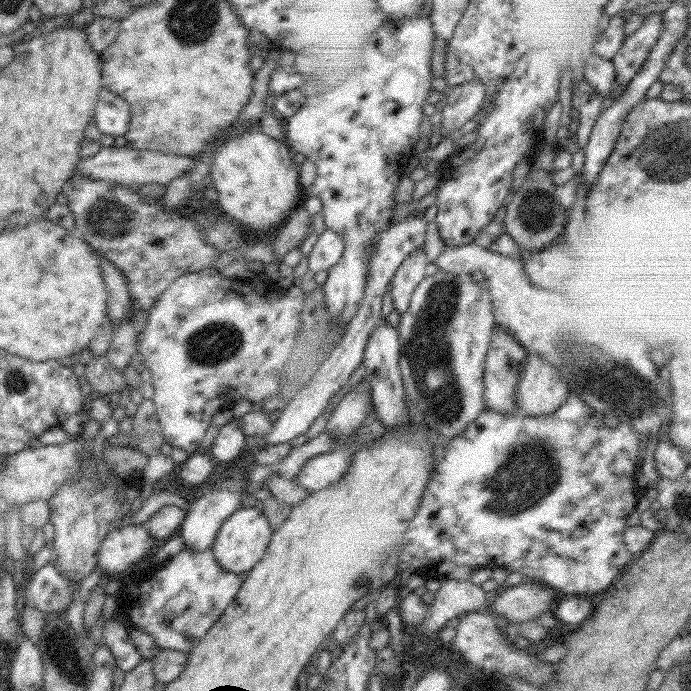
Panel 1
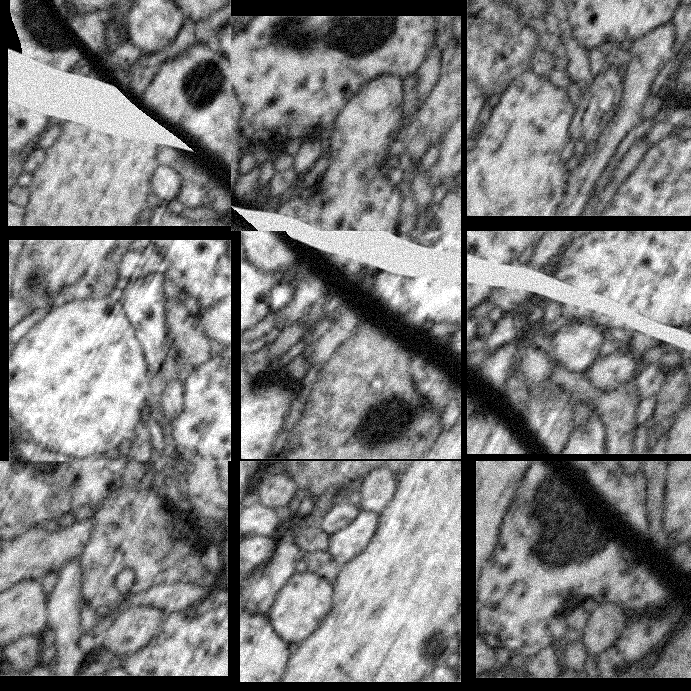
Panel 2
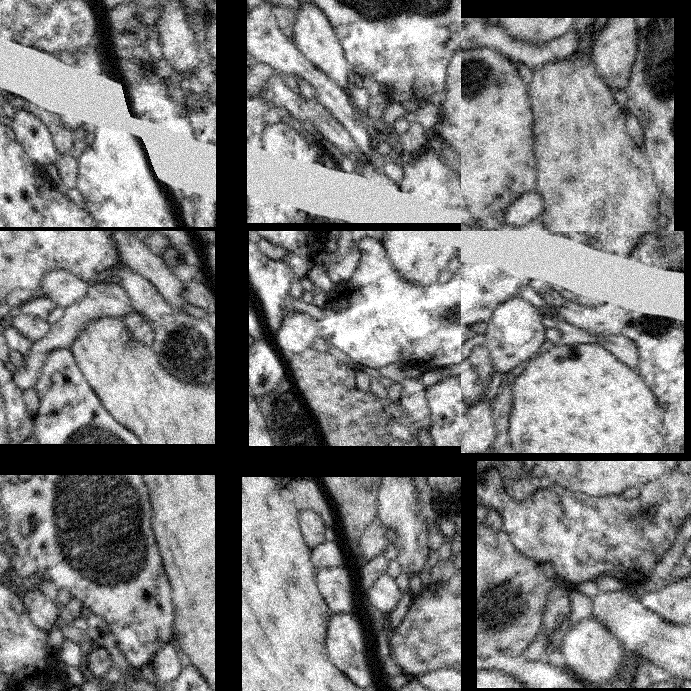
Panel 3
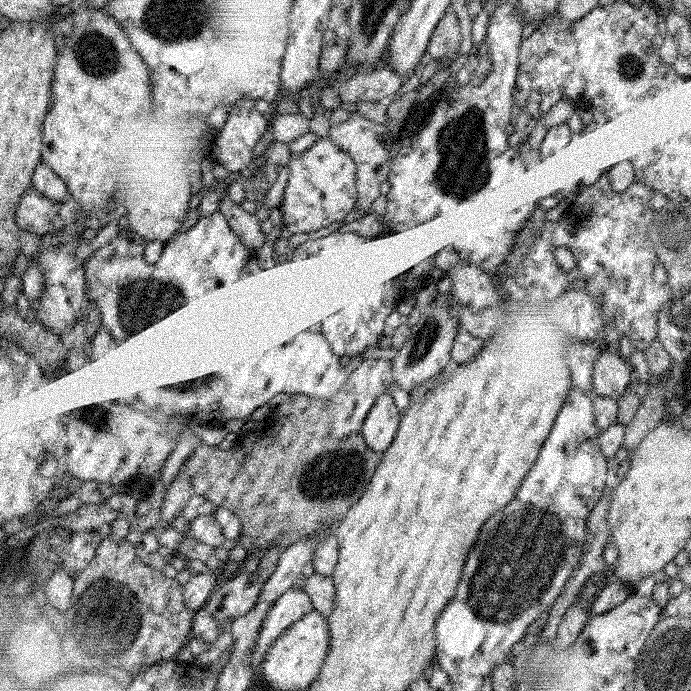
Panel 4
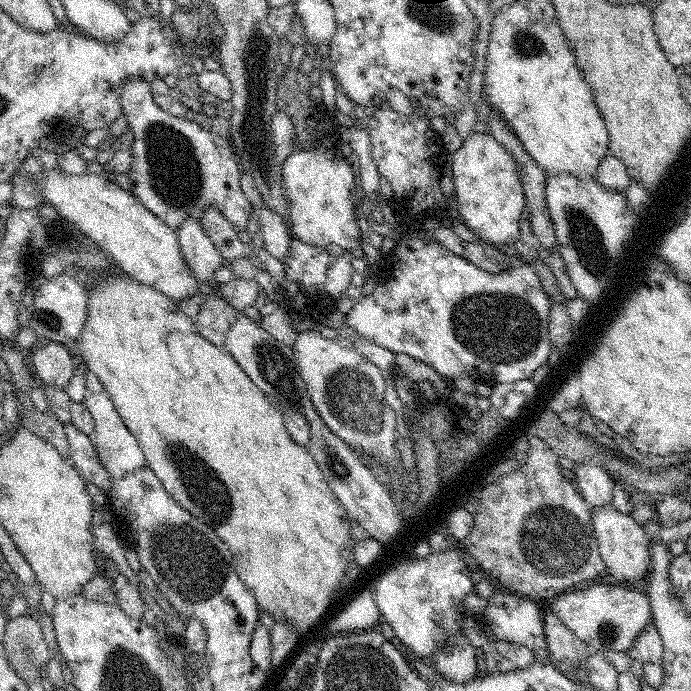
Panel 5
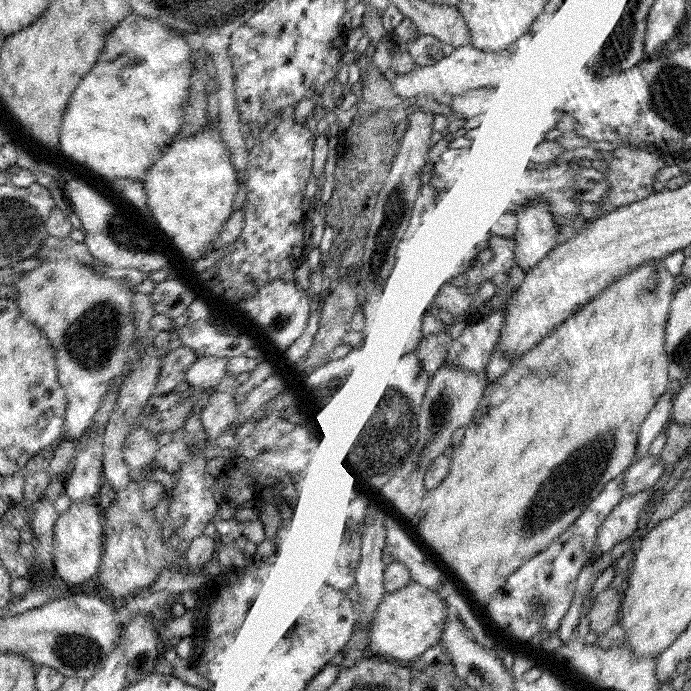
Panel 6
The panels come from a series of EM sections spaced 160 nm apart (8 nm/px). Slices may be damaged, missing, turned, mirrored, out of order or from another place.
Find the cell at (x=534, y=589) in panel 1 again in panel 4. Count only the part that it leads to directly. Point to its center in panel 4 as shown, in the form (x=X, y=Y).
(x=571, y=626)

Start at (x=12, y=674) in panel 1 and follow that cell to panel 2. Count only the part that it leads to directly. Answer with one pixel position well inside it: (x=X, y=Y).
(x=64, y=604)

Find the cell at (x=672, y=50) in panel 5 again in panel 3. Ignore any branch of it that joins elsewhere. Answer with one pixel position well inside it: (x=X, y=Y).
(x=614, y=48)

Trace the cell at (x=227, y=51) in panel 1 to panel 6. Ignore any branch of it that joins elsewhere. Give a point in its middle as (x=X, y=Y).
(x=124, y=112)

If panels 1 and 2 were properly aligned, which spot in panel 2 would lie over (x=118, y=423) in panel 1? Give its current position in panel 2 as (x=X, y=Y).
(x=150, y=501)

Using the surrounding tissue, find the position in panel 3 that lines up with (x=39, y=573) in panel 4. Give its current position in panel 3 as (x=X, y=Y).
(x=577, y=550)

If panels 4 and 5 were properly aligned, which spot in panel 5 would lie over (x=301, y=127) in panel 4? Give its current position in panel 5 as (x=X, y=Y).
(x=327, y=139)

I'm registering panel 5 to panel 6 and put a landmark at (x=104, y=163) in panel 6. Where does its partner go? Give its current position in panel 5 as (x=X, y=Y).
(x=573, y=137)

